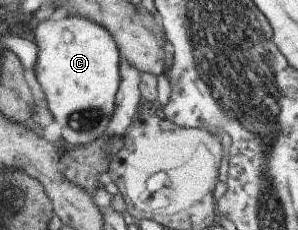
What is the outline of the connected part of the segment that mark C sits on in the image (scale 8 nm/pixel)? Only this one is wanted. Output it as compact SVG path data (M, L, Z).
M62 18L54 22L42 22L35 28L35 43L40 48L40 56L36 62L36 76L44 90L50 105L50 112L61 128L61 136L67 147L89 145L105 136L106 128L112 122L112 114L116 108L117 94L122 84L120 64L123 57L116 38L100 24L82 18Z

